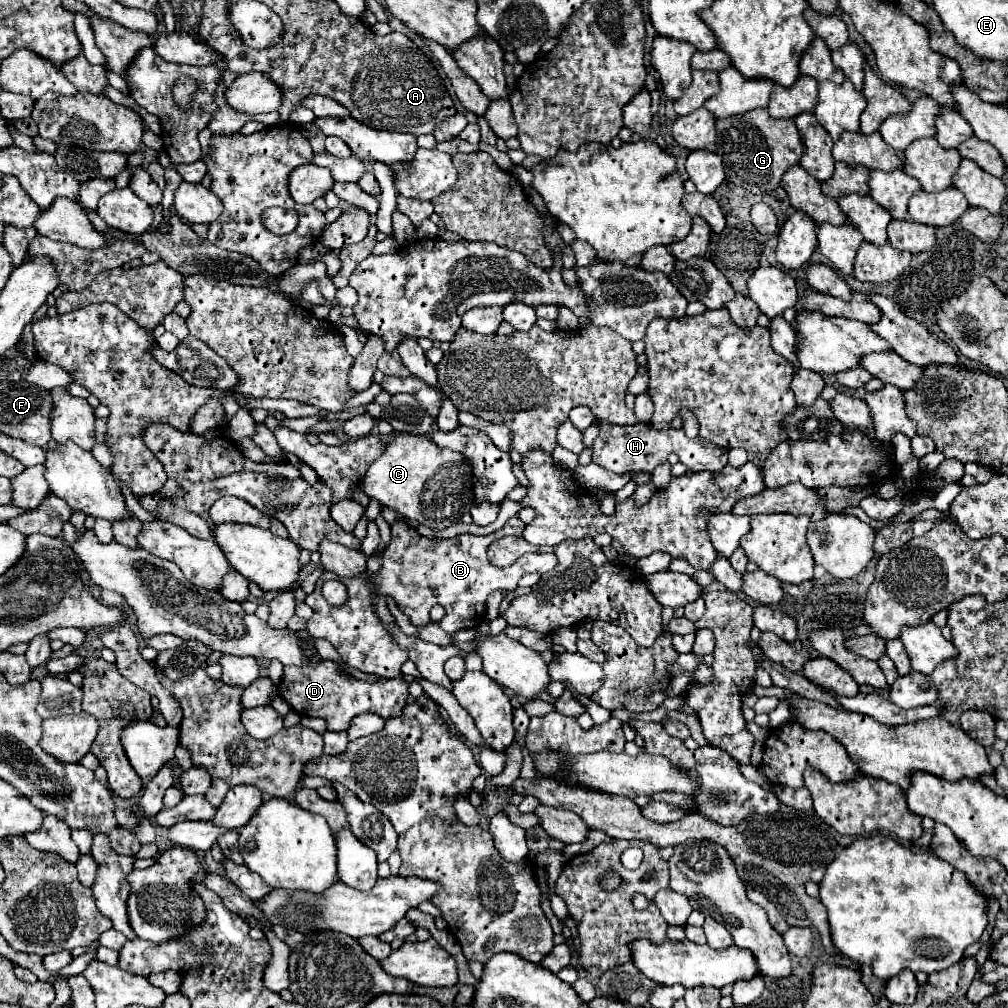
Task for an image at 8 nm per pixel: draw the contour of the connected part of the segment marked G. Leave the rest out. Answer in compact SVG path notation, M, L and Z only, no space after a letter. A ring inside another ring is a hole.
M764 107L728 119L718 119L716 137L716 153L722 157L728 181L754 195L766 195L778 189L784 169L796 165L804 149L794 119L772 119Z

